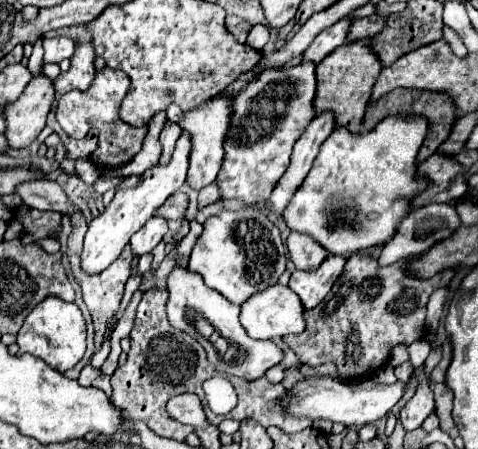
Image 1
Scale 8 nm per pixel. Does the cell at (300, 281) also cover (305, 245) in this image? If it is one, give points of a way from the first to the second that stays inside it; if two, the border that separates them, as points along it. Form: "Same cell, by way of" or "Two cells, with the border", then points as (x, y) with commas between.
Two cells, with the border (296, 269), (302, 271), (317, 270), (317, 268), (321, 266), (321, 264), (325, 261), (325, 258), (327, 258), (327, 256), (329, 256), (330, 253)

